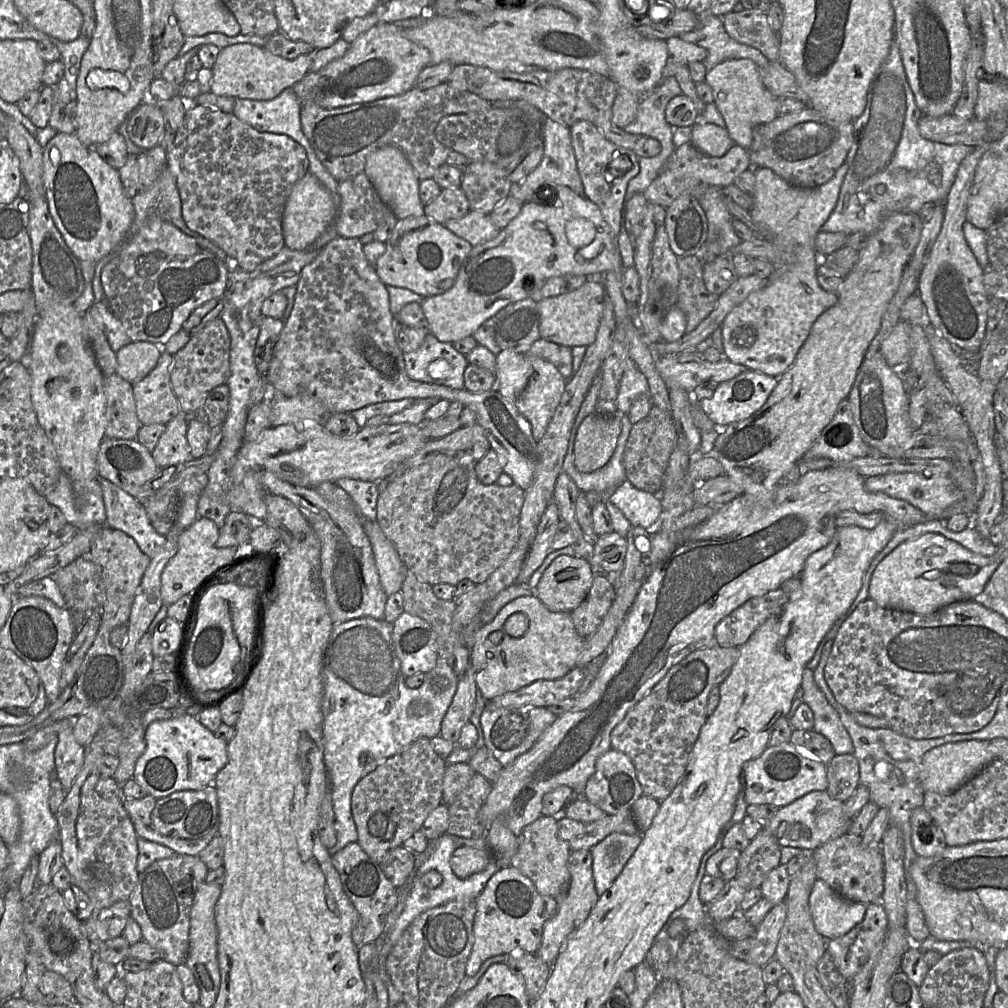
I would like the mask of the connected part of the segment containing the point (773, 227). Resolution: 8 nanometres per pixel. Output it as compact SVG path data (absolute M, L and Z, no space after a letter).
M845 161L835 172L832 179L830 179L825 184L822 184L817 187L813 188L803 188L803 187L796 187L785 181L783 178L778 176L773 170L770 168L754 168L755 175L756 175L756 183L755 183L755 190L752 195L753 197L753 207L749 211L752 219L755 221L757 225L762 227L764 231L769 235L769 240L775 245L776 247L781 250L781 260L782 266L780 268L776 268L775 272L770 276L770 282L762 289L751 293L741 304L735 307L725 318L724 322L721 325L722 330L722 345L723 350L725 353L725 357L737 364L741 364L747 367L750 370L758 371L765 373L770 376L780 377L794 362L800 348L806 341L810 329L817 318L824 313L827 309L834 306L838 302L838 293L832 293L825 291L817 281L817 268L820 264L820 259L825 256L819 256L815 250L815 238L819 231L822 230L823 224L828 220L831 213L833 212L841 190L841 186L845 177L845 174L848 170L848 163Z

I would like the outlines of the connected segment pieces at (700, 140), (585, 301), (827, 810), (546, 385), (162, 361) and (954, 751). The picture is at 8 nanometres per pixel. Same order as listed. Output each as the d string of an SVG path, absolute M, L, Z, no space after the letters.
M712 123L693 125L691 143L702 153L711 157L721 157L735 145L725 127Z
M587 280L579 288L565 294L537 300L540 310L539 333L541 338L557 344L588 347L596 338L605 308L606 292L597 281Z
M817 790L779 808L764 824L780 846L815 850L829 840L847 833L852 820L844 812L844 802L833 799L826 790Z
M504 349L496 358L497 390L529 422L533 437L539 442L560 402L567 380L551 362L539 357Z
M163 350L150 373L133 385L136 413L142 425L167 424L181 413L170 382L173 355Z
M965 740L946 743L926 752L920 769L924 791L951 794L972 779L987 764L997 759L989 750L989 741Z

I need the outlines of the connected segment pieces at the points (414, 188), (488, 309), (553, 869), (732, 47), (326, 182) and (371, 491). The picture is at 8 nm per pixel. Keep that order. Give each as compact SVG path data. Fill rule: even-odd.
M385 146L372 152L366 159L364 173L380 199L390 208L398 220L409 216L424 215L424 205L419 198L420 180L399 148Z
M544 184L543 191L537 194L541 201L523 203L519 213L499 231L496 237L476 245L461 265L453 285L444 293L425 297L421 307L428 322L429 332L439 341L454 343L472 335L482 323L509 304L530 297L530 294L541 289L547 279L555 276L605 274L617 267L620 254L617 238L604 219L600 208L584 195L579 195L565 185L550 186ZM584 217L596 227L594 240L584 248L575 248L565 234L566 223L574 218Z
M541 815L526 826L518 835L518 848L510 863L510 866L529 878L540 893L552 898L564 893L570 882L567 861L571 850L559 836L557 818Z
M711 13L698 15L699 26L693 31L682 33L679 37L707 50L707 57L703 61L707 72L719 63L732 59L750 59L759 67L769 64L768 59L758 49L732 38L724 27L723 18Z
M292 87L284 89L278 96L270 100L252 100L240 99L235 100L233 114L244 123L252 126L259 132L268 132L275 134L284 134L299 143L305 150L309 161L309 172L314 175L329 191L333 202L336 206L336 215L339 207L339 195L333 176L326 170L323 164L317 158L308 139L304 135L301 126L300 111L301 102L295 95Z
M341 478L335 484L354 501L359 515L364 520L375 521L377 502L380 495L378 484L350 478Z

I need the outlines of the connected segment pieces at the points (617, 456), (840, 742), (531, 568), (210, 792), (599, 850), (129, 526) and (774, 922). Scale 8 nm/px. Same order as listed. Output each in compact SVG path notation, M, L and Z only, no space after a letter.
M628 413L620 415L621 434L617 446L610 460L601 468L584 473L580 472L574 464L574 444L578 429L572 429L567 452L563 463L563 471L575 482L580 492L598 493L605 501L627 479L623 465L623 454L633 427Z
M808 667L803 671L799 688L802 700L809 706L814 715L813 730L825 736L833 746L836 755L853 754L852 740L843 726L839 714L827 701L817 686L814 673Z
M554 500L548 505L537 528L537 533L515 582L528 584L533 573L541 566L551 551L560 515Z
M209 785L201 790L174 792L158 799L152 812L151 827L165 836L198 839L206 836L218 822L217 790Z
M614 832L592 847L592 873L598 896L604 893L622 871L639 846L642 833L627 835Z
M98 477L98 481L102 490L106 512L105 525L110 528L122 530L135 540L144 554L148 557L153 557L165 543L166 536L159 534L154 529L144 507L133 496L105 478Z
M781 901L778 904L773 905L768 914L765 916L764 920L756 928L754 937L749 937L752 938L752 946L750 947L747 955L741 960L762 968L771 959L774 959L779 933L785 922L786 915L787 906L785 901Z

